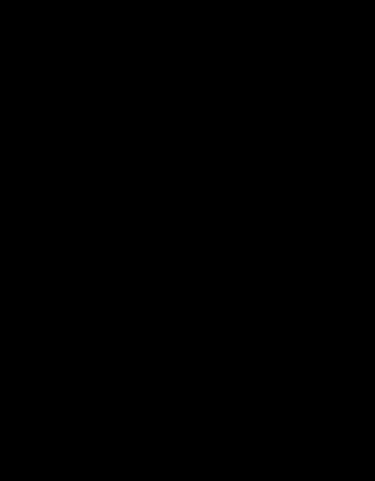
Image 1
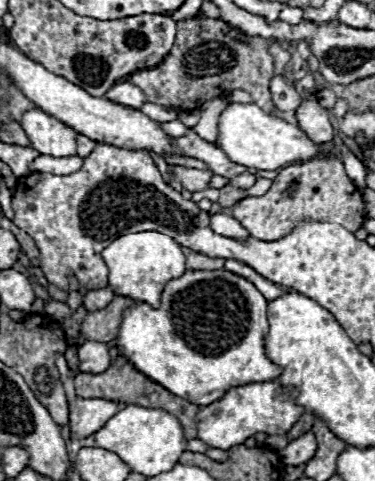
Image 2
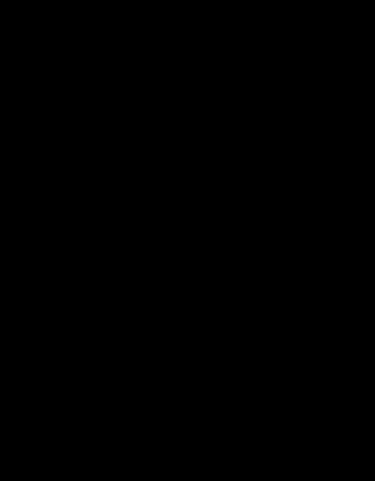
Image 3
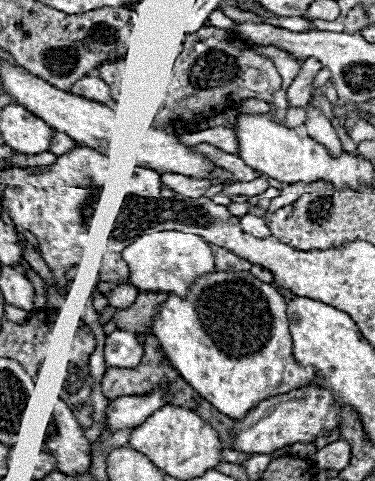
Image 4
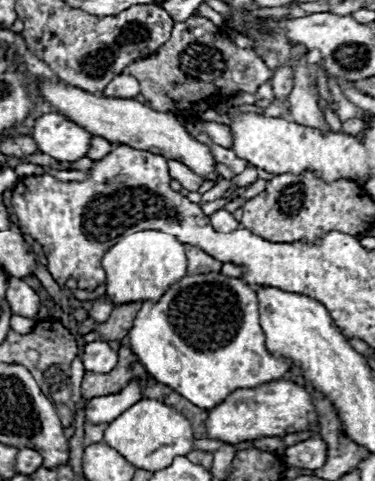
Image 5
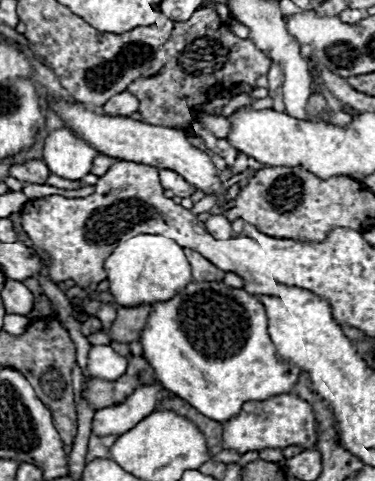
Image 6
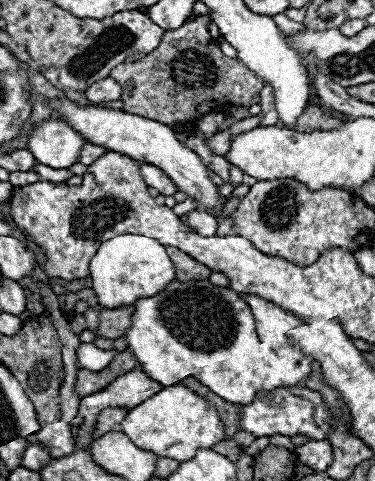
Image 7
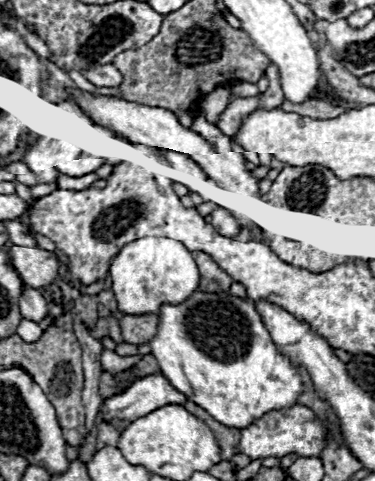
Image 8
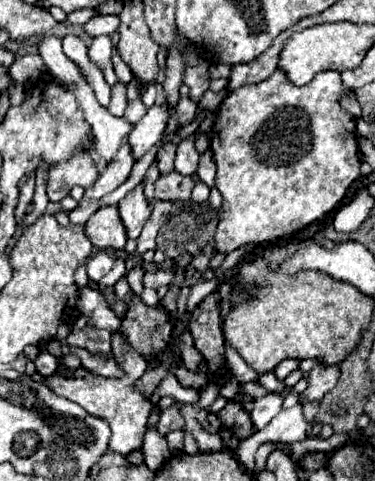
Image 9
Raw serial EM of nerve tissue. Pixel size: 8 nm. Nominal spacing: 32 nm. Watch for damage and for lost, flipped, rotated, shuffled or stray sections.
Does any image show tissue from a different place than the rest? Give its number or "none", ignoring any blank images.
9

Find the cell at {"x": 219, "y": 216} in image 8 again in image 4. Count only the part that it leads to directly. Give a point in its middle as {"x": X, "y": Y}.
{"x": 252, "y": 225}

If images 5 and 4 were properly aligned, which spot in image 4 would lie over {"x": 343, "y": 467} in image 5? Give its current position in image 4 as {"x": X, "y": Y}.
{"x": 366, "y": 470}

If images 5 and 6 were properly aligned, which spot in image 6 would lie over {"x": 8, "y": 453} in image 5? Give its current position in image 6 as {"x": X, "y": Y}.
{"x": 6, "y": 467}

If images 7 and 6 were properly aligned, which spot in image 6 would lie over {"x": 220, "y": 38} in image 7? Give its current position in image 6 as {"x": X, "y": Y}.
{"x": 230, "y": 20}

